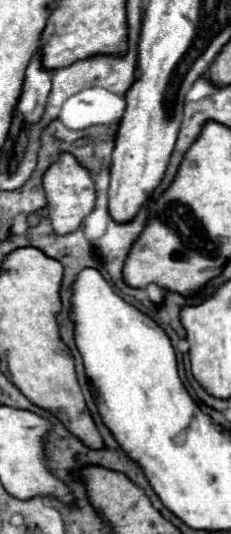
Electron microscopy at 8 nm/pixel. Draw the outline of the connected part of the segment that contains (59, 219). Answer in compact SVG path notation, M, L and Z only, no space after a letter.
M61 152L59 158L47 168L47 172L43 174L43 188L45 188L47 210L55 234L75 232L81 226L83 218L95 206L95 184L91 180L91 174L69 152Z

